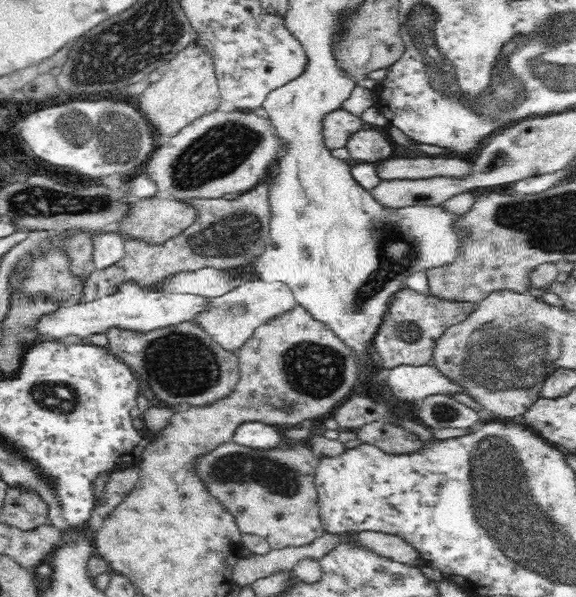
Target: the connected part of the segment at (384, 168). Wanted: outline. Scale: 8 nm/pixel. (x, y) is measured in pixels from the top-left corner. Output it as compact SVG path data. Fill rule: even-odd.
M430 156L403 158L396 157L375 165L376 176L381 181L418 180L435 176L462 176L471 170L469 162L458 157Z

